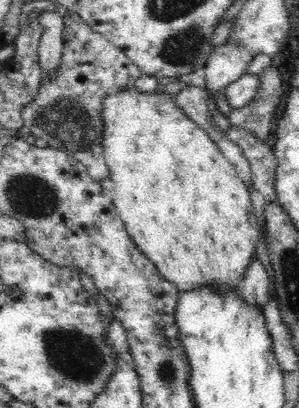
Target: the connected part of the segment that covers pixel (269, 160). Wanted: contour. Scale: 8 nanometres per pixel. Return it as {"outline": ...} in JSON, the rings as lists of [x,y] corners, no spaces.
{"outline":[[[231,127],[227,132],[228,138],[240,147],[243,156],[251,167],[251,180],[255,189],[259,190],[265,202],[277,200],[275,190],[277,161],[274,147],[268,141],[259,141],[250,131],[240,127]]]}

